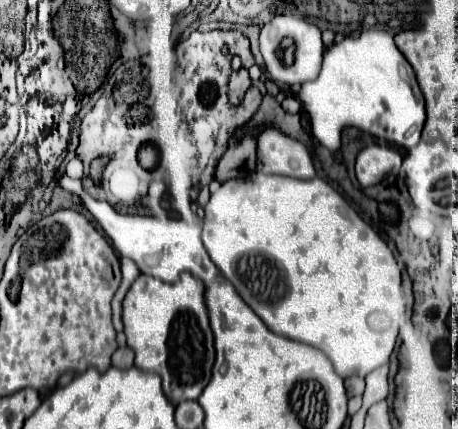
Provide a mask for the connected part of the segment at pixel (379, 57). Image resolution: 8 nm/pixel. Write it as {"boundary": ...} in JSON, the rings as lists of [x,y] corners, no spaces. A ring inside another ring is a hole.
{"boundary":[[[363,31],[359,37],[347,37],[331,45],[323,55],[317,79],[305,81],[299,89],[299,101],[311,119],[313,137],[329,151],[337,151],[341,147],[341,131],[345,127],[357,127],[359,131],[385,139],[401,149],[413,149],[419,143],[425,125],[425,99],[417,83],[407,83],[399,77],[399,65],[403,61],[405,57],[395,47],[393,37],[385,31]]]}

